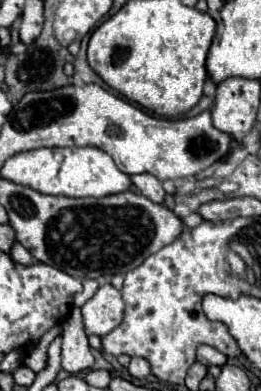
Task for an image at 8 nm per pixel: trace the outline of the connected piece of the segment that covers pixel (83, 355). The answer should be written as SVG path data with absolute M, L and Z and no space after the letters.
M71 308L61 326L63 326L63 354L61 354L63 370L69 374L89 370L93 366L93 354L87 342L87 334L83 330L81 310Z

